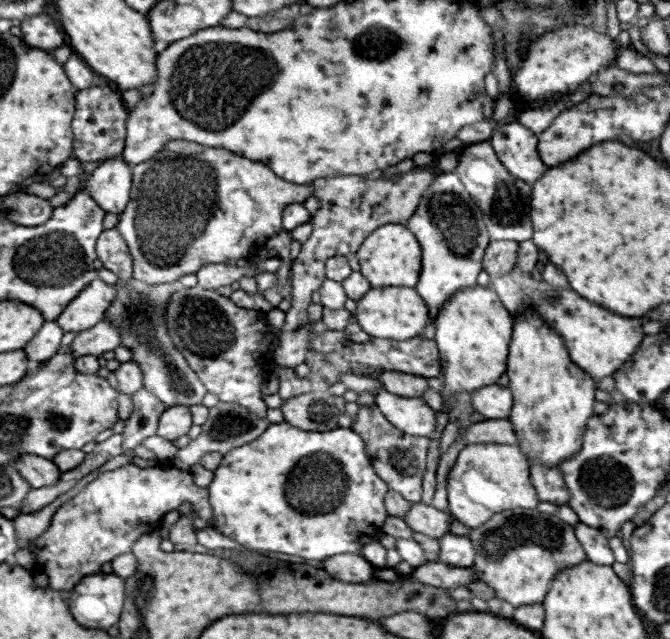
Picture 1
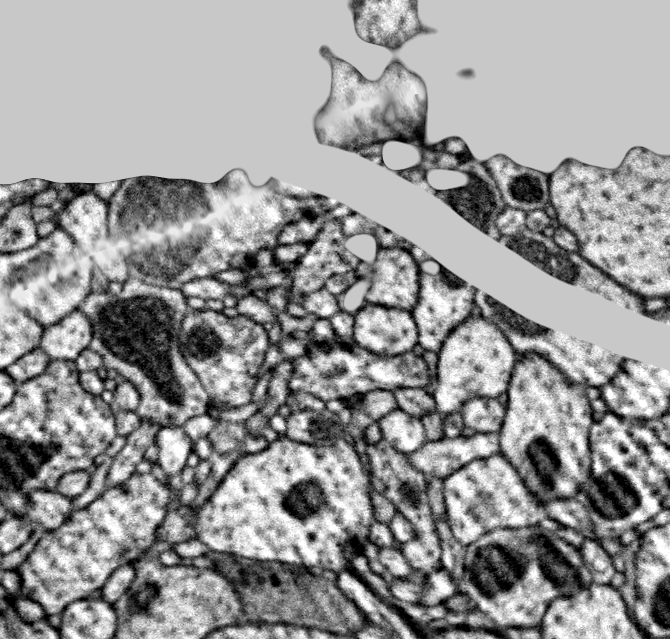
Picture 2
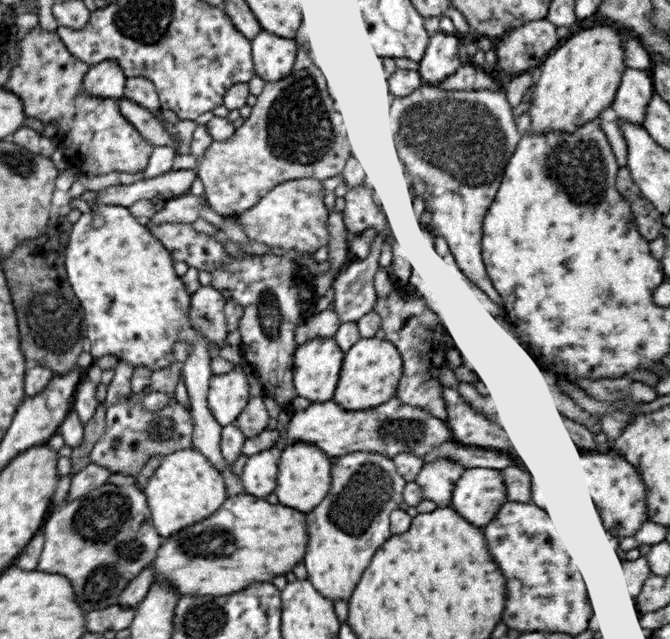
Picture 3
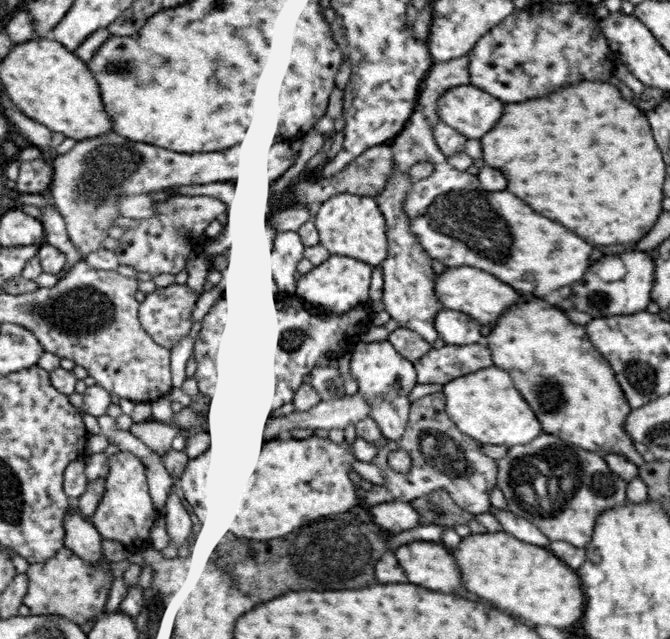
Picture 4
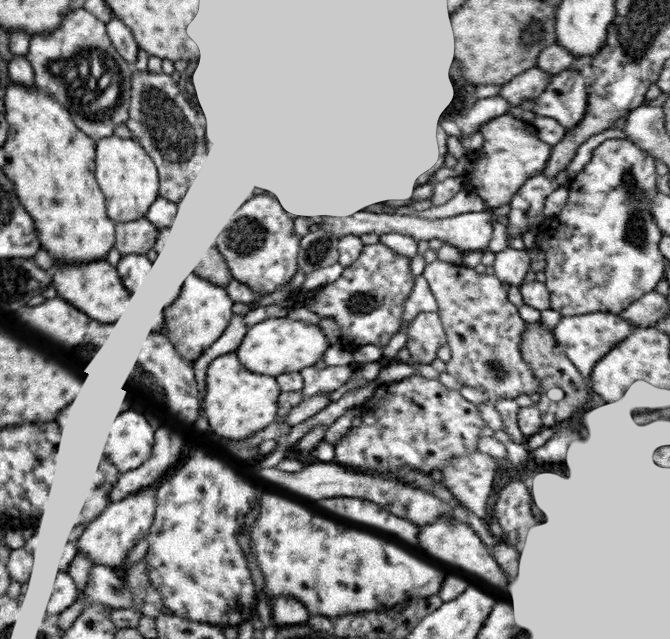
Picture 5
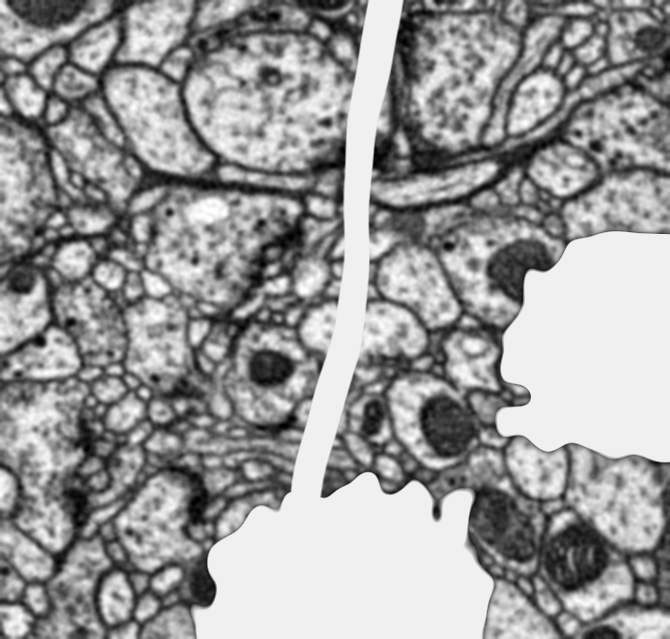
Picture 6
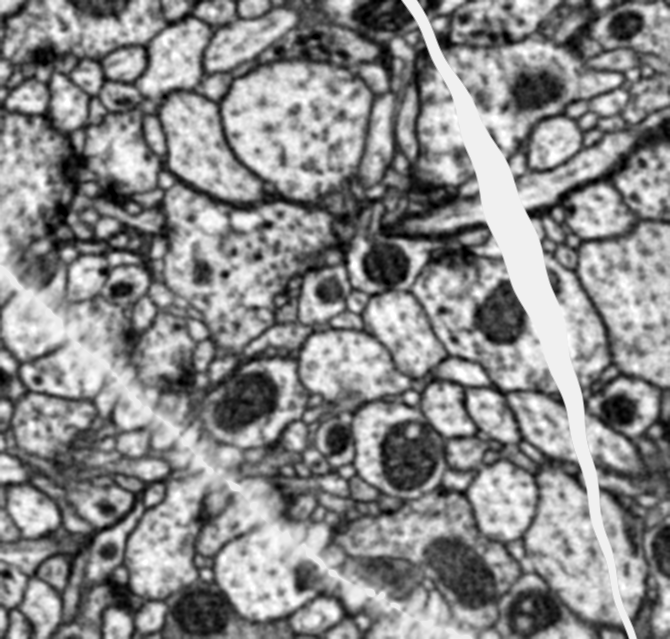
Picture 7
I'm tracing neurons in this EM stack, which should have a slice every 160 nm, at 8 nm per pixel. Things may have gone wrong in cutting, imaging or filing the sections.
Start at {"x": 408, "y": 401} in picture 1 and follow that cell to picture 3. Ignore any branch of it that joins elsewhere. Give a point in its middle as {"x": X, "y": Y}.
{"x": 227, "y": 395}

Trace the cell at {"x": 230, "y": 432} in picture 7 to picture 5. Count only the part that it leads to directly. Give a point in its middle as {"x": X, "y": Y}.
{"x": 369, "y": 297}

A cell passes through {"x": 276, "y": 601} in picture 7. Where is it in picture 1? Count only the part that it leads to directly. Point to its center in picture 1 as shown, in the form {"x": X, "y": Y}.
{"x": 311, "y": 495}

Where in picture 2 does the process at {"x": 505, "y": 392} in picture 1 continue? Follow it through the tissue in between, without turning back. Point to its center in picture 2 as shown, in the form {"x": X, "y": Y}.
{"x": 483, "y": 415}

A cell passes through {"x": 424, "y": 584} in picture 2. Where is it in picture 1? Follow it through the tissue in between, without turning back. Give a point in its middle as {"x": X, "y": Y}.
{"x": 456, "y": 551}

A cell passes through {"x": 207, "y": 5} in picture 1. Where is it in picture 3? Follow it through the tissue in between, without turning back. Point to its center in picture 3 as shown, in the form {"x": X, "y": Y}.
{"x": 635, "y": 87}

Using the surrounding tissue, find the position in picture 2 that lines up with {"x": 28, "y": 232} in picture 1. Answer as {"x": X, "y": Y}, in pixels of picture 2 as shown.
{"x": 9, "y": 258}

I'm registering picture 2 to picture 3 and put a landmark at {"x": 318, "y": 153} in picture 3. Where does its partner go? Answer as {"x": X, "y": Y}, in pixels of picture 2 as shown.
{"x": 162, "y": 312}

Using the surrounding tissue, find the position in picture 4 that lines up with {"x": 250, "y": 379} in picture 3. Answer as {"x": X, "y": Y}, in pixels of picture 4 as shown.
{"x": 367, "y": 344}

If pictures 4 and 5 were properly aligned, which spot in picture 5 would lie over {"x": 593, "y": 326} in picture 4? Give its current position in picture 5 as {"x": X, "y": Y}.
{"x": 22, "y": 255}

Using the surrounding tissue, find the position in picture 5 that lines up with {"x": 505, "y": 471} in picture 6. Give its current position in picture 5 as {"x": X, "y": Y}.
{"x": 155, "y": 173}

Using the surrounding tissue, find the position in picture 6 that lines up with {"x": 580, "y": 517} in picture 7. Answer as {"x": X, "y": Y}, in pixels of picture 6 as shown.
{"x": 609, "y": 469}

